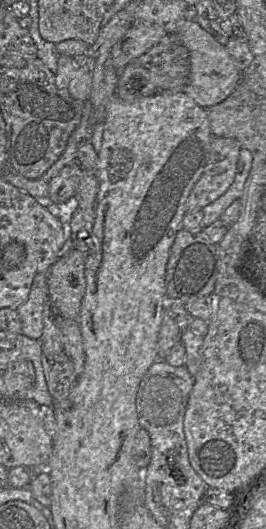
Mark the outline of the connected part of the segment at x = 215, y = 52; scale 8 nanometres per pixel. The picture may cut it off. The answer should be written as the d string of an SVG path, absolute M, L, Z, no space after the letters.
M187 18L177 36L187 48L190 56L190 74L183 92L203 108L217 105L229 97L236 89L242 71L227 52L225 46L218 43L212 35L206 32L194 18Z

